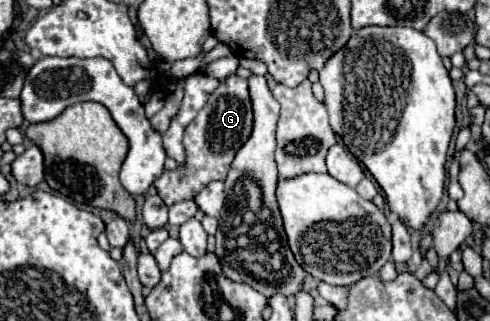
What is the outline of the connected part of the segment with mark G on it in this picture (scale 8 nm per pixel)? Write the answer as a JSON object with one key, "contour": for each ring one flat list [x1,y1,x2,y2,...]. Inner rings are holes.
{"contour":[[231,74,219,82,215,92,209,96,207,104,197,114,197,118,187,126,183,136,185,164,179,164,175,170,165,170,153,182,163,202,171,206,183,200,193,200,209,182,225,180,237,150,251,136,251,130,253,130,253,108,247,80,239,78,237,74]]}

